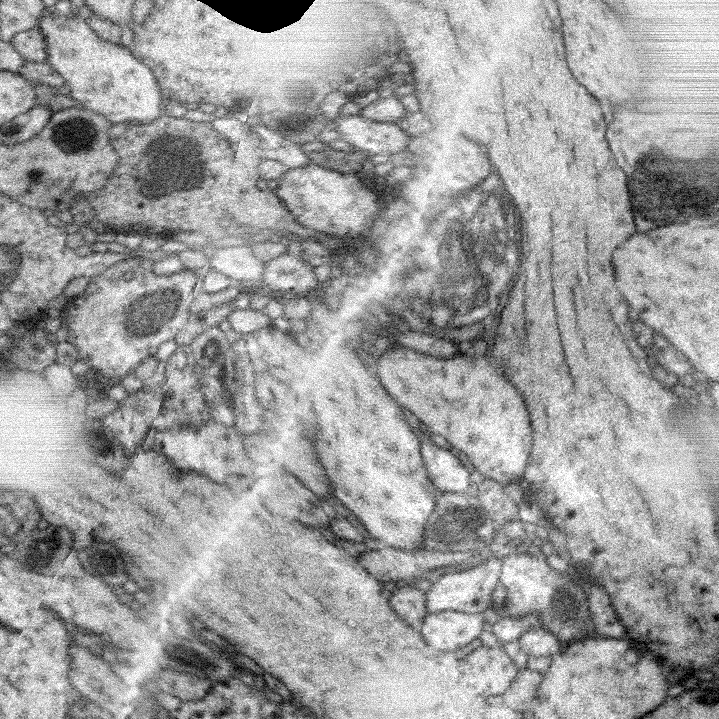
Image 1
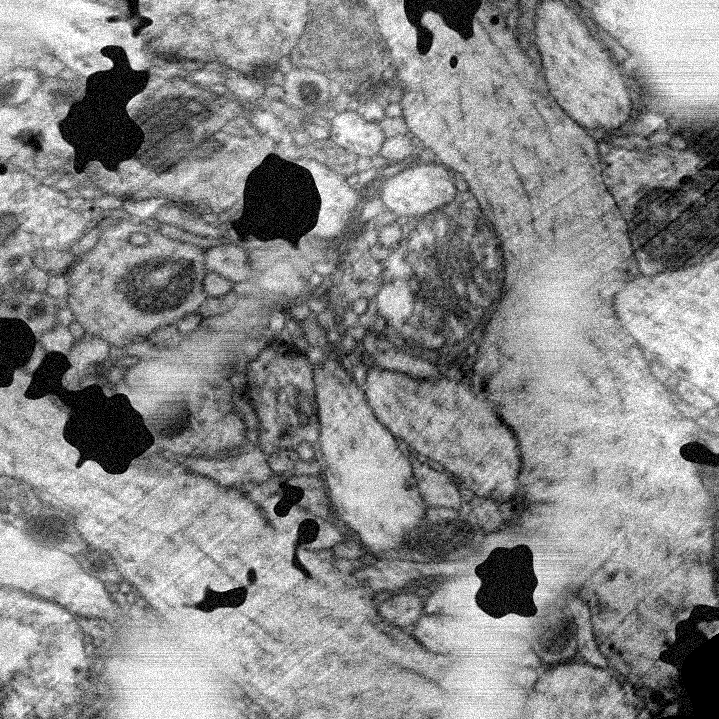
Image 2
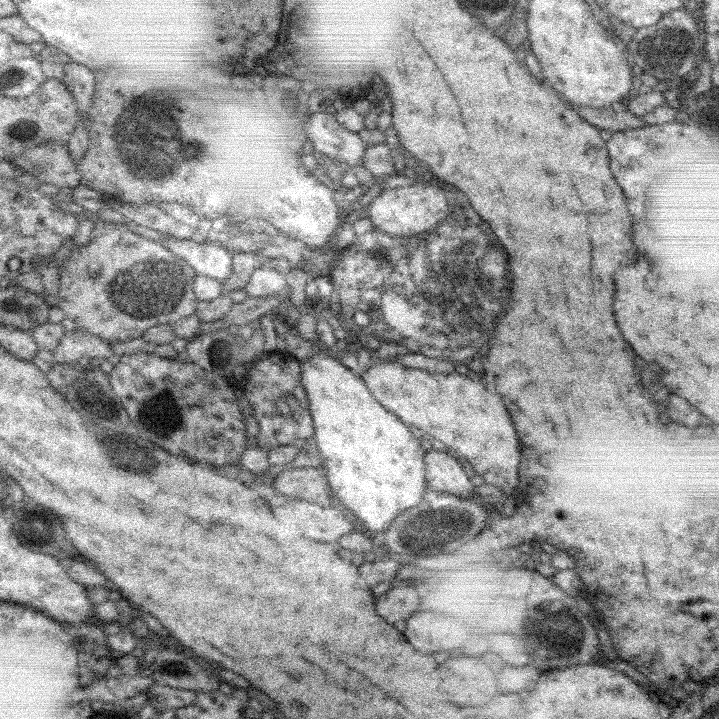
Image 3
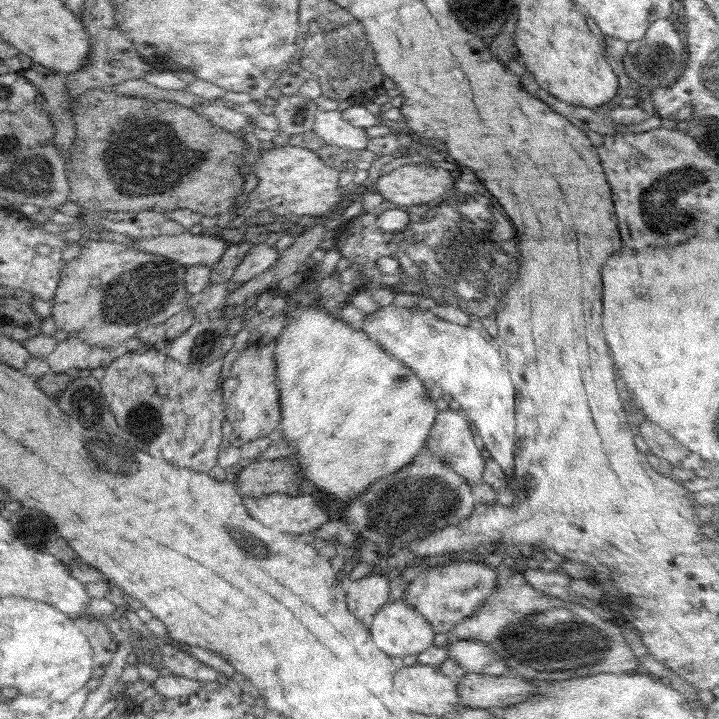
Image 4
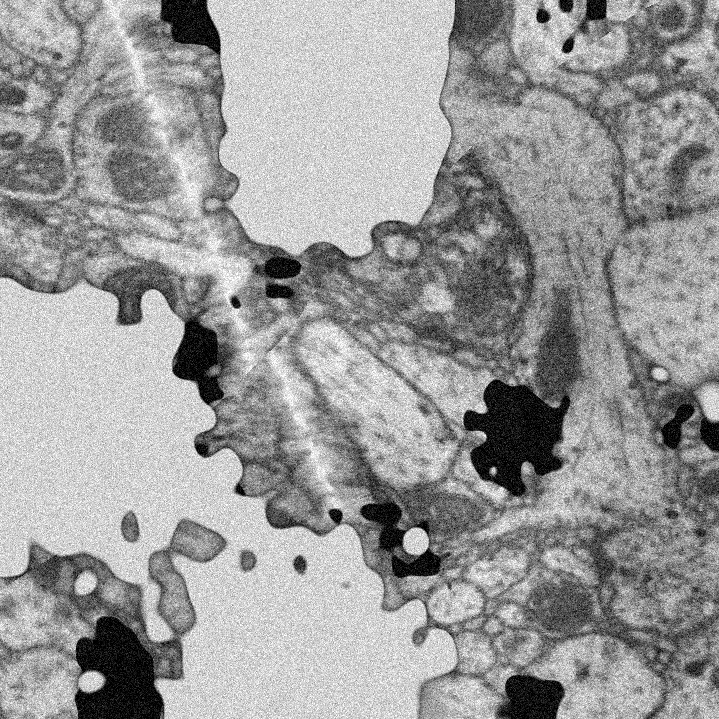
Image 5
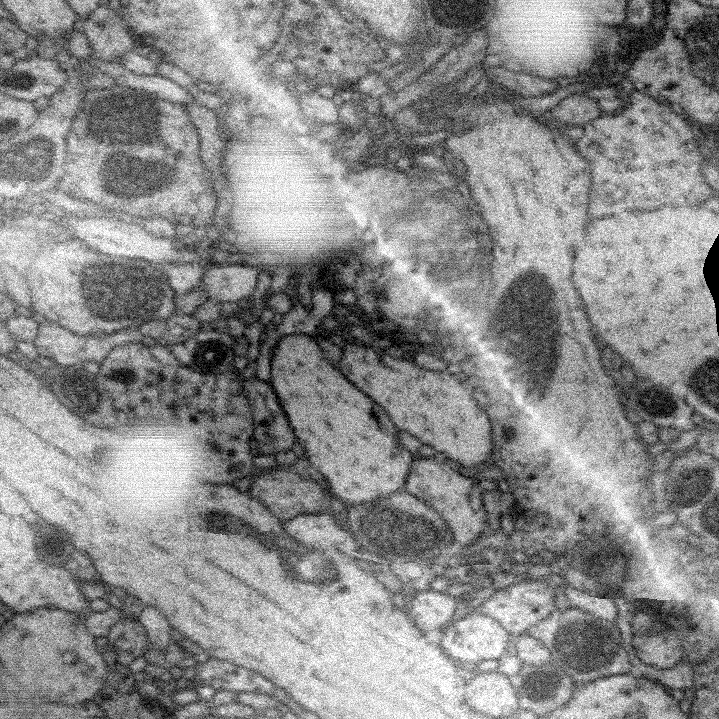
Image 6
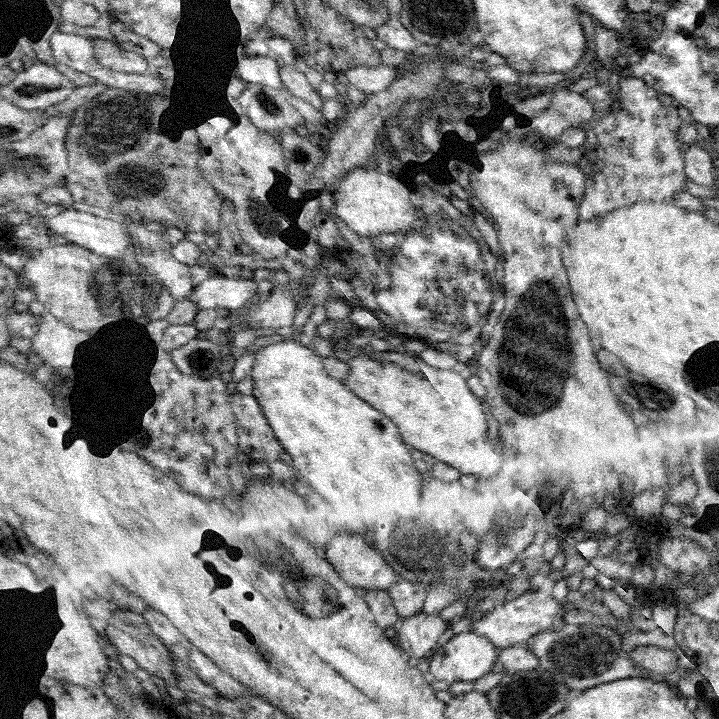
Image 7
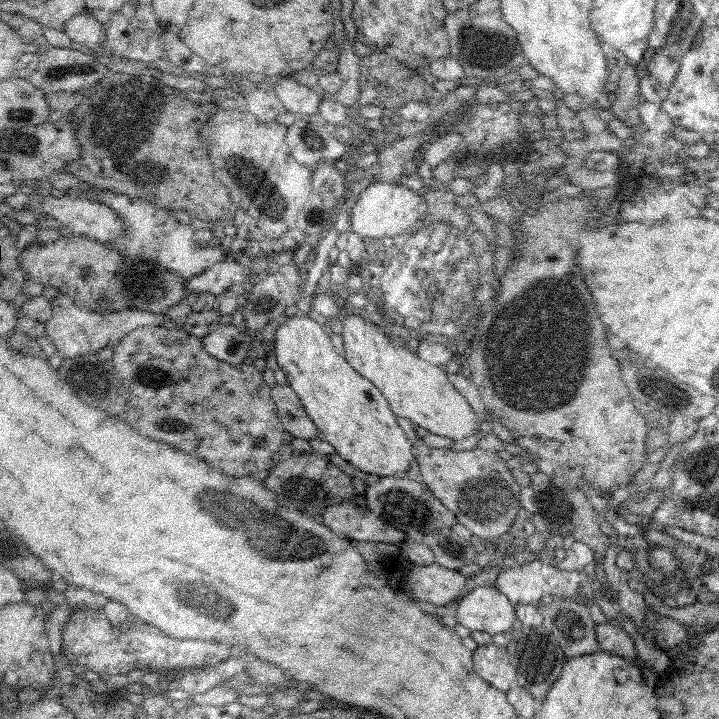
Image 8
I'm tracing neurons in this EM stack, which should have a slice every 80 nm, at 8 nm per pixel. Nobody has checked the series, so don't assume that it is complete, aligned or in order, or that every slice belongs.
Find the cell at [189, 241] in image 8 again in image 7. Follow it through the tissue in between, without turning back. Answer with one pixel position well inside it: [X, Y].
[149, 249]

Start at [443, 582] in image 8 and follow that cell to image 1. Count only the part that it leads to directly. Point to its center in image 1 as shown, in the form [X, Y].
[410, 604]

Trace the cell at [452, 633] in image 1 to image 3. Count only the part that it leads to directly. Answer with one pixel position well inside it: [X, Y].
[432, 633]

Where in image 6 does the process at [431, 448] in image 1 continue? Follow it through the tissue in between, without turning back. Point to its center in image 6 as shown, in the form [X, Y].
[459, 499]

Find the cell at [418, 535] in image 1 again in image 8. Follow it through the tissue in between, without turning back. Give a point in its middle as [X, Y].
[358, 422]

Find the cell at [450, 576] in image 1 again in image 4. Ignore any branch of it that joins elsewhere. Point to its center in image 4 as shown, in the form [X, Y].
[447, 596]

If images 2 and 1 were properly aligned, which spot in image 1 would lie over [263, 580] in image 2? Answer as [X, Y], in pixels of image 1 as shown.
[280, 562]

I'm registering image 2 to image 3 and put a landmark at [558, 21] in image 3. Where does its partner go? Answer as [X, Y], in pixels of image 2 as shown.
[559, 30]

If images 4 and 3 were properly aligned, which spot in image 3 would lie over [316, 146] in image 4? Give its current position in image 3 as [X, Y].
[308, 151]

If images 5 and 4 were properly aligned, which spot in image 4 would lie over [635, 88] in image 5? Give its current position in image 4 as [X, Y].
[618, 121]

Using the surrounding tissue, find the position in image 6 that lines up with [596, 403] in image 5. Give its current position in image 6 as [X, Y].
[567, 402]

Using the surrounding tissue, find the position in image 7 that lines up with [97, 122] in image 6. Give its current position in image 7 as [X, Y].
[99, 128]

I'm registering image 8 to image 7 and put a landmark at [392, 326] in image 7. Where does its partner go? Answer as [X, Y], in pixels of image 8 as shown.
[389, 323]

